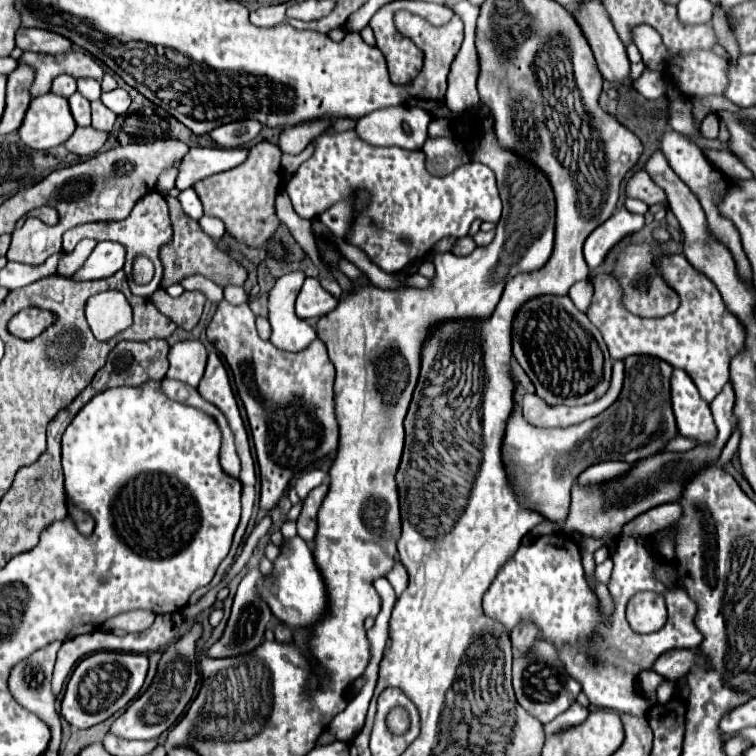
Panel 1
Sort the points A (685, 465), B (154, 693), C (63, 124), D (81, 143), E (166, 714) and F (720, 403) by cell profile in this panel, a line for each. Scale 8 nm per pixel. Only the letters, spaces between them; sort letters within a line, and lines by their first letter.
A F
B E
C
D

